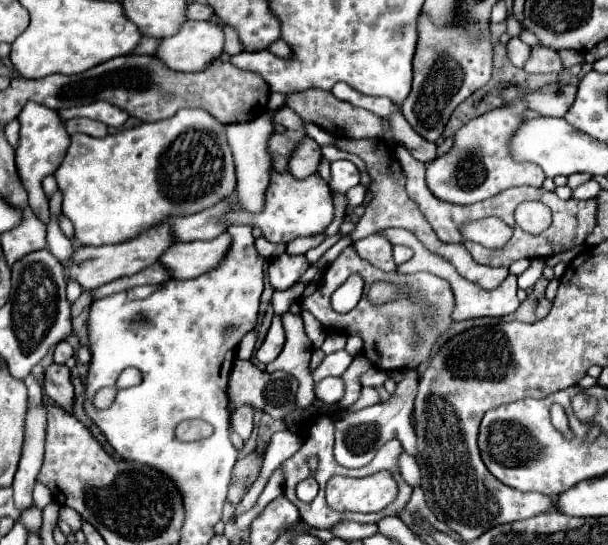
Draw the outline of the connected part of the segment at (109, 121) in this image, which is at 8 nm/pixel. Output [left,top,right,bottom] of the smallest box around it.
[57,101,129,127]

